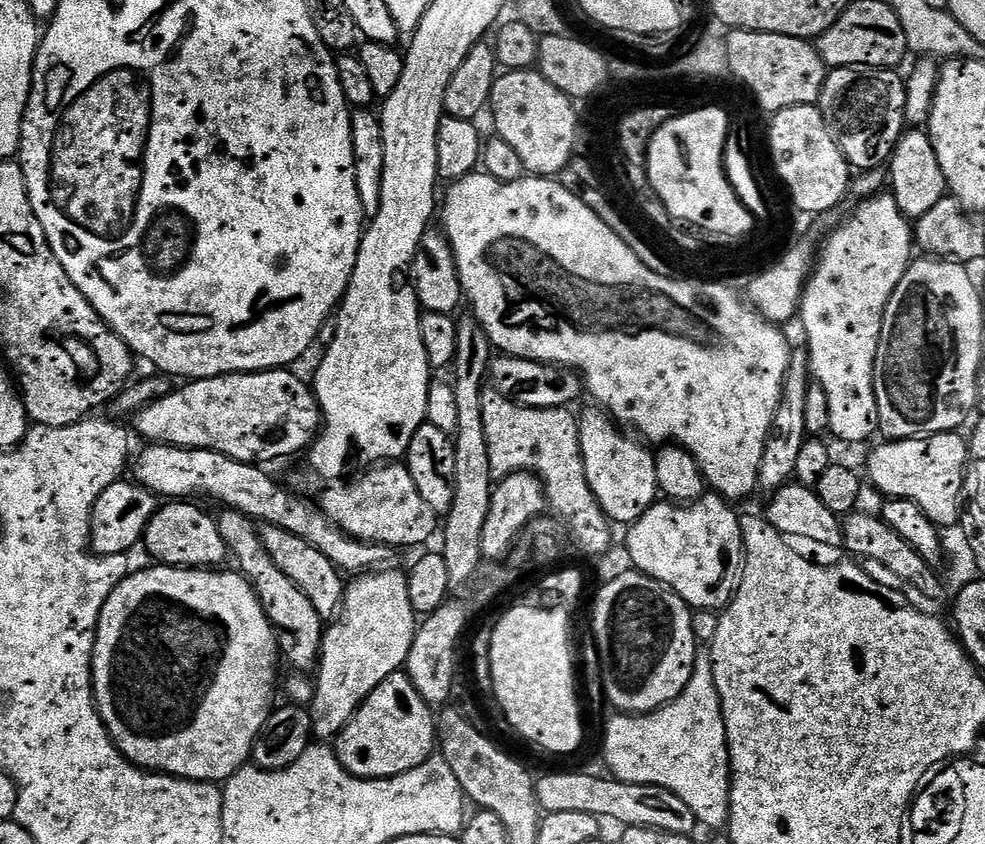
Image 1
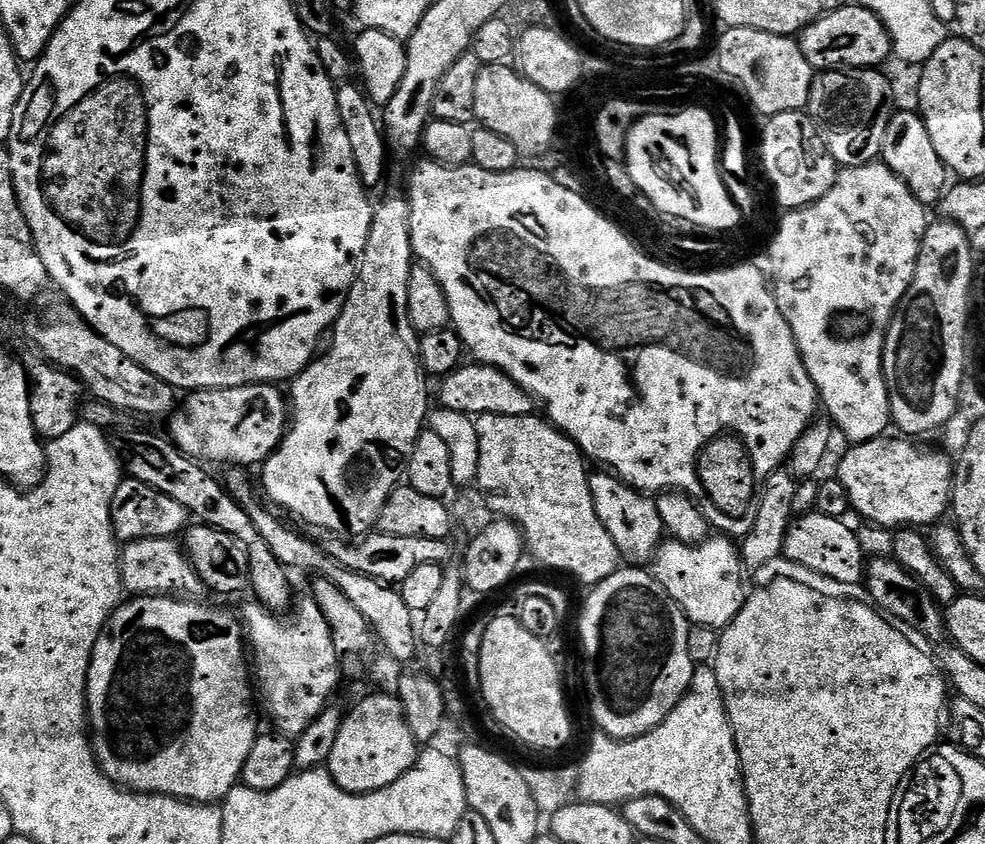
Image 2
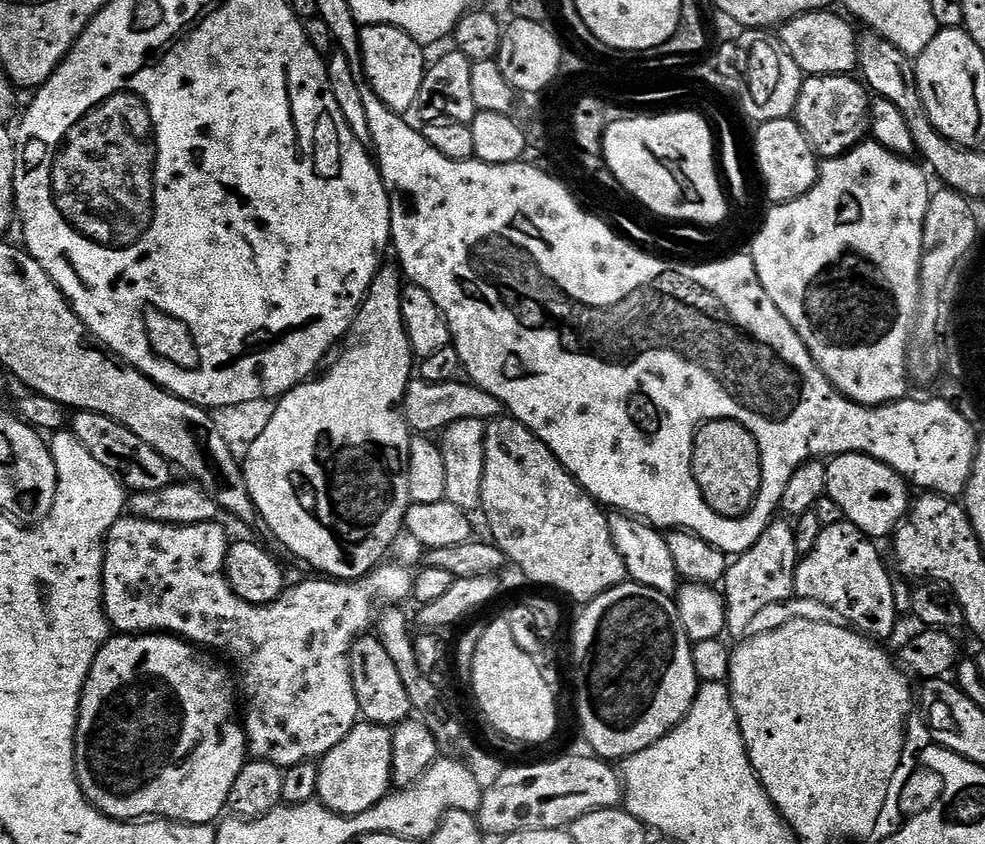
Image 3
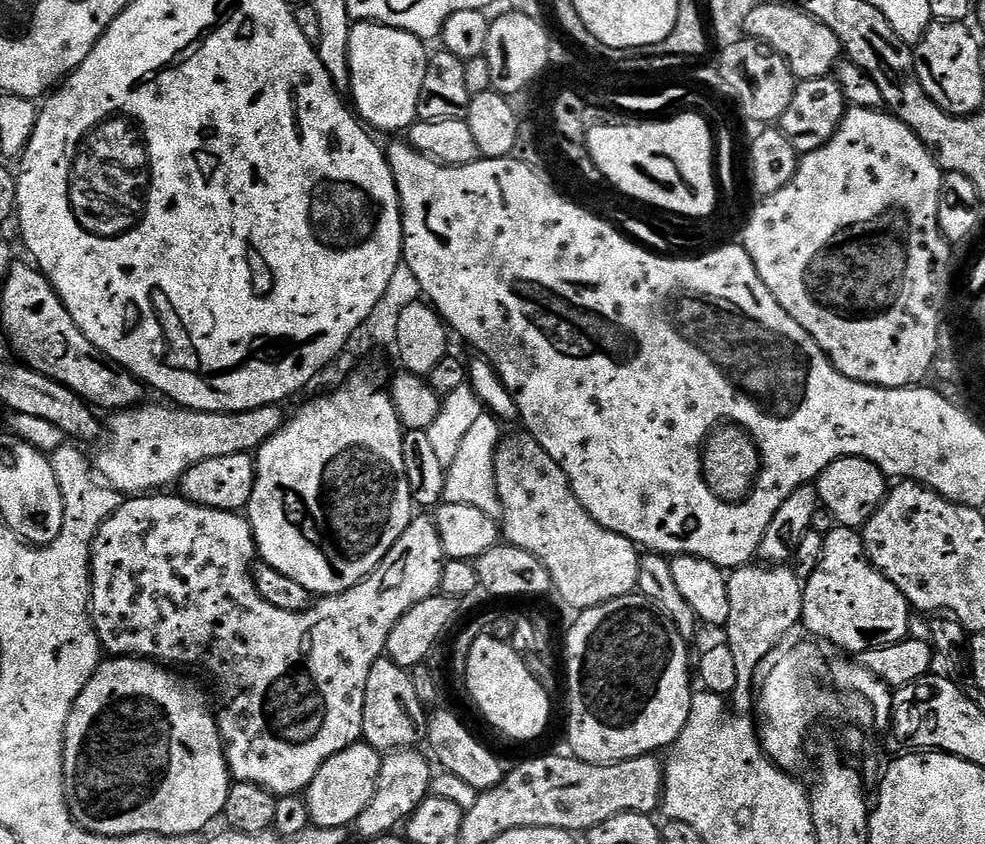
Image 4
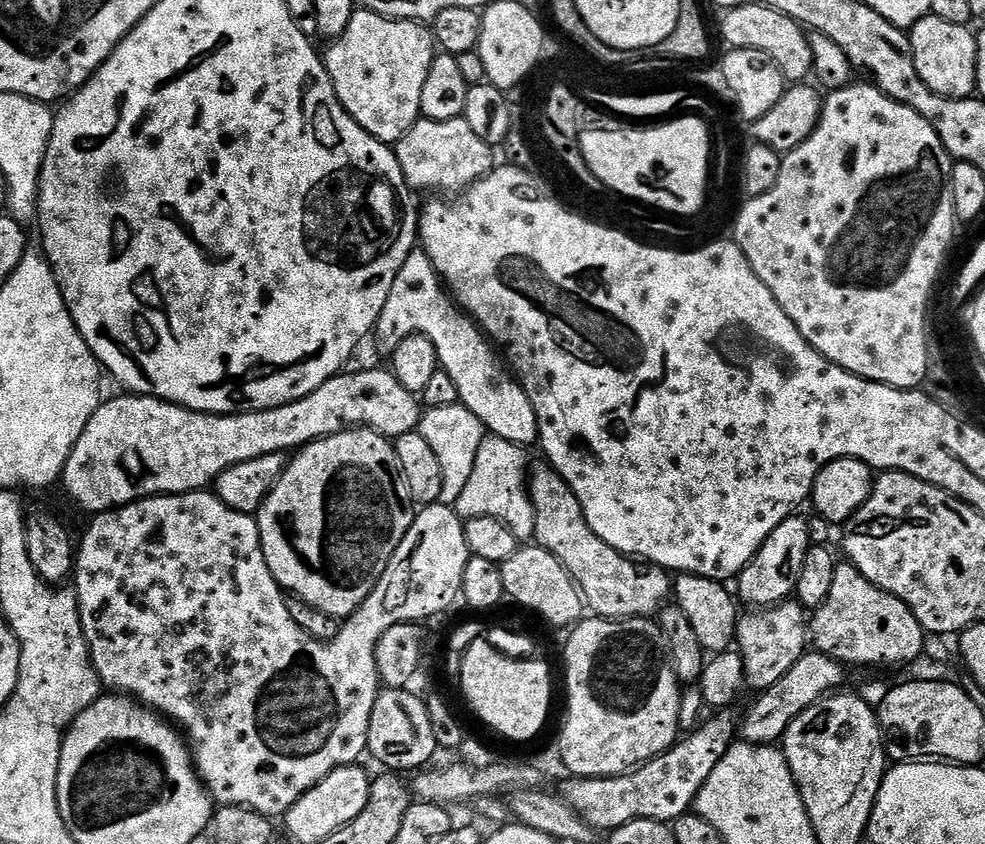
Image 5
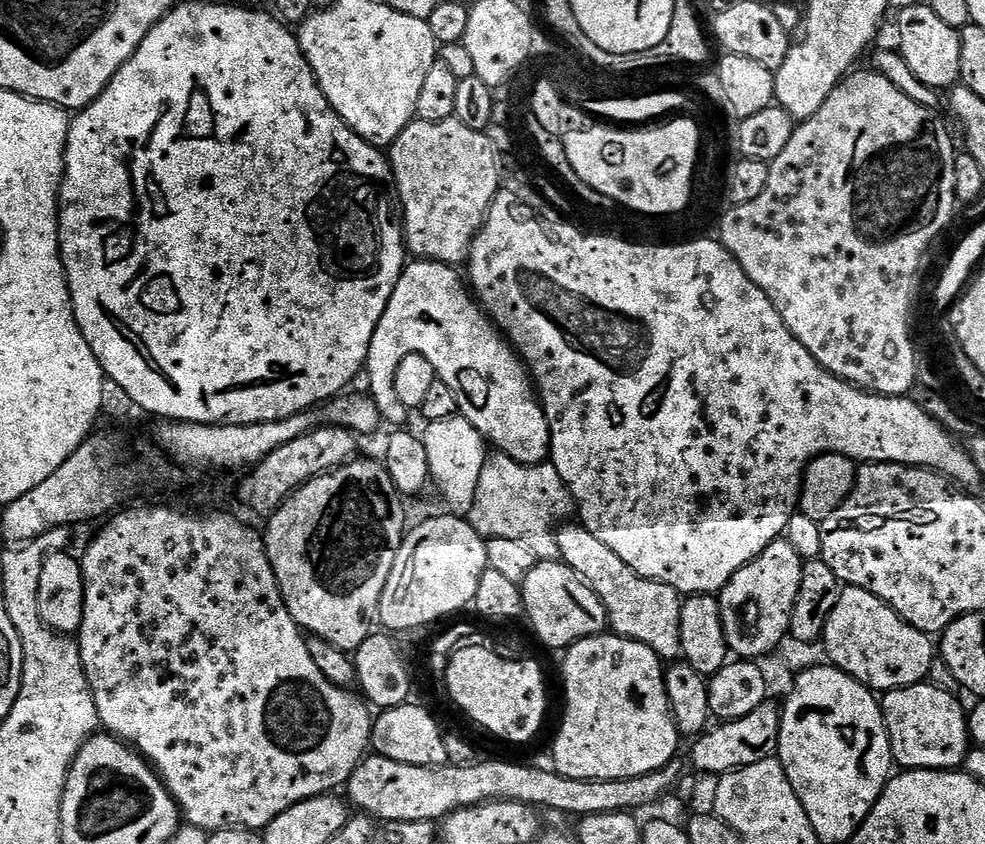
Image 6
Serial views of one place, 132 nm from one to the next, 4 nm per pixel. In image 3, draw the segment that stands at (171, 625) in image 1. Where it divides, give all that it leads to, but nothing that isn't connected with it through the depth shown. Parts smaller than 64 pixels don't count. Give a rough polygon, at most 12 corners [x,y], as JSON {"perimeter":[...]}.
{"perimeter":[[116,634],[76,718],[115,820],[212,824],[250,753],[227,667]]}

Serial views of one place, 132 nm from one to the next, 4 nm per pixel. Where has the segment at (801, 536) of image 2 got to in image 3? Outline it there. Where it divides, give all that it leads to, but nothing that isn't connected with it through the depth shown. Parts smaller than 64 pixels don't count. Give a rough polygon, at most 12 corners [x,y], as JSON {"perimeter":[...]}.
{"perimeter":[[825,524],[795,595],[884,642],[896,588],[873,541]]}

